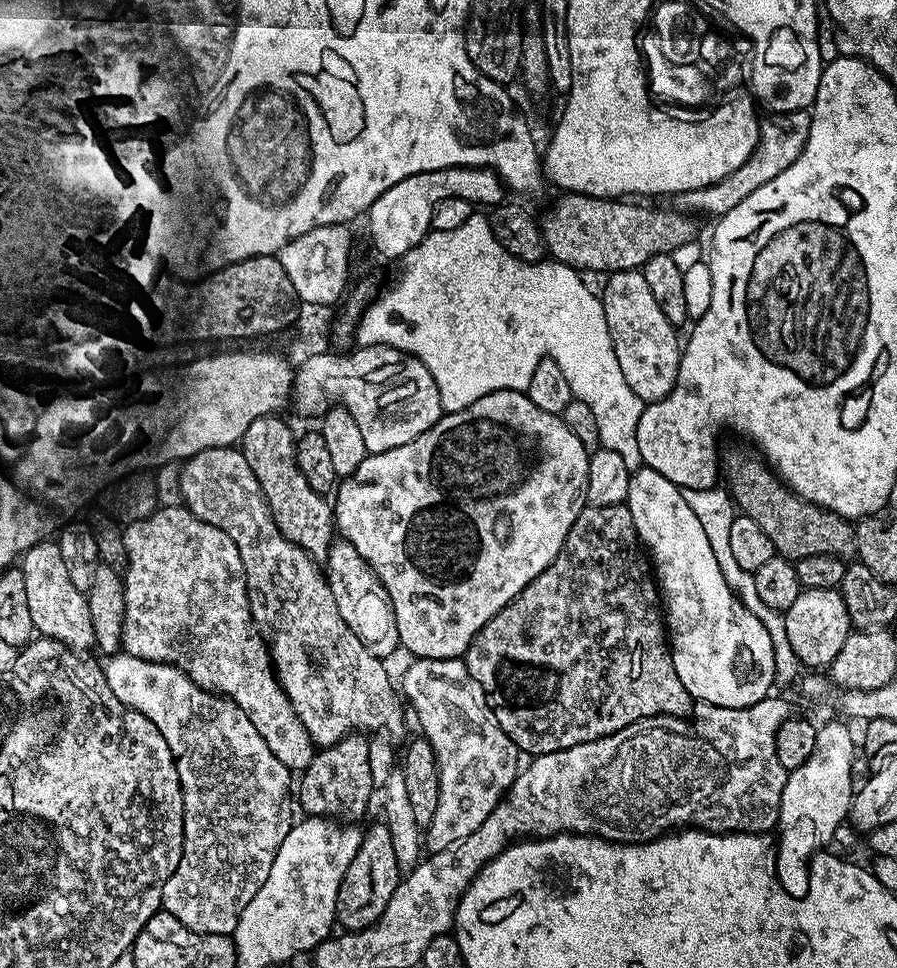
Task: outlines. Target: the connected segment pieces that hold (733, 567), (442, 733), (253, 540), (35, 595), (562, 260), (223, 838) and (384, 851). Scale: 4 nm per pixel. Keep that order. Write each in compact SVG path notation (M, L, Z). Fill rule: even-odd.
M719 487L685 488L683 493L690 510L694 510L698 522L702 522L702 530L706 530L706 538L710 542L710 550L714 550L714 558L718 558L718 570L722 570L722 578L726 578L730 590L740 599L742 606L746 606L746 610L750 610L750 614L754 614L754 618L758 618L758 622L762 622L766 626L766 634L770 634L770 646L774 646L776 684L779 687L788 688L793 683L793 687L801 675L802 665L798 654L794 654L794 650L790 646L790 638L786 638L786 622L783 615L770 606L766 606L766 602L762 602L762 598L758 598L755 575L742 570L742 566L738 566L738 561L730 550L730 522L734 522L734 518L738 514L731 495Z
M416 658L411 662L413 664L404 672L402 696L407 707L409 709L412 707L416 711L416 720L424 731L421 732L423 739L428 740L434 750L440 775L438 810L434 810L434 818L426 830L427 851L435 853L474 834L474 830L478 830L478 826L486 822L486 818L499 806L516 780L522 753L516 743L496 724L495 715L490 711L489 701L482 689L474 682L468 665L463 659L421 660Z
M236 446L202 450L197 456L192 457L183 465L179 478L183 507L195 514L202 522L206 522L210 526L218 526L218 530L222 530L226 534L230 534L230 538L234 538L234 546L238 546L238 550L242 554L244 577L248 583L248 610L252 613L257 629L270 641L272 667L278 673L280 684L284 687L285 694L290 698L302 726L306 726L313 744L320 748L328 748L332 744L338 743L348 733L354 731L361 734L380 734L383 732L393 734L392 732L398 731L404 724L405 709L402 707L402 700L397 689L396 692L392 689L392 680L388 677L387 670L384 669L385 661L379 656L370 654L370 650L366 650L366 646L362 646L362 642L358 642L358 634L354 634L354 630L350 630L350 626L346 626L346 622L342 622L342 614L338 614L338 606L334 603L334 594L330 590L327 575L322 571L321 565L313 560L311 556L306 555L297 544L287 540L282 534L282 530L278 530L272 512L268 509L262 486L258 486L258 478L254 478L254 470L250 470L250 462L246 462L243 451Z
M45 538L23 553L22 571L26 578L26 603L30 606L33 629L41 637L62 642L73 650L88 650L96 643L94 626L90 626L90 606L85 593L80 592L70 582L66 562L62 562L59 543Z
M579 192L561 195L558 201L544 218L540 225L549 257L560 264L568 264L579 272L604 272L611 274L626 269L641 269L650 257L666 253L671 255L676 249L690 243L696 236L696 224L691 215L683 214L673 209L662 211L658 208L642 206L640 202L620 198L601 198L598 196L581 196Z
M123 650L117 652L115 656L107 657L103 661L102 667L104 681L110 686L114 698L118 698L118 702L125 708L133 708L135 712L141 712L146 718L150 718L150 722L154 722L154 726L158 726L162 738L166 738L166 746L170 746L172 757L176 759L176 769L184 799L184 853L174 874L170 874L170 878L164 883L163 911L174 914L174 918L178 918L178 922L182 922L182 926L195 932L218 934L219 936L235 933L242 910L246 910L250 898L254 898L254 894L258 894L262 882L266 882L266 874L270 874L270 866L274 866L274 854L278 854L278 846L282 846L282 838L286 838L286 834L292 829L294 804L293 801L292 804L288 801L290 770L286 766L282 766L282 762L278 762L278 758L274 758L274 754L270 754L270 746L266 746L266 742L262 742L262 734L258 734L258 730L254 730L254 722L250 722L250 718L246 718L244 711L234 701L229 700L226 696L200 688L182 670L169 664L159 664L131 656Z
M376 822L369 828L365 827L363 834L358 854L354 854L354 862L350 862L342 878L336 903L336 924L349 933L360 932L379 919L402 879L402 869L398 866L398 858L394 858L388 827L382 822Z

